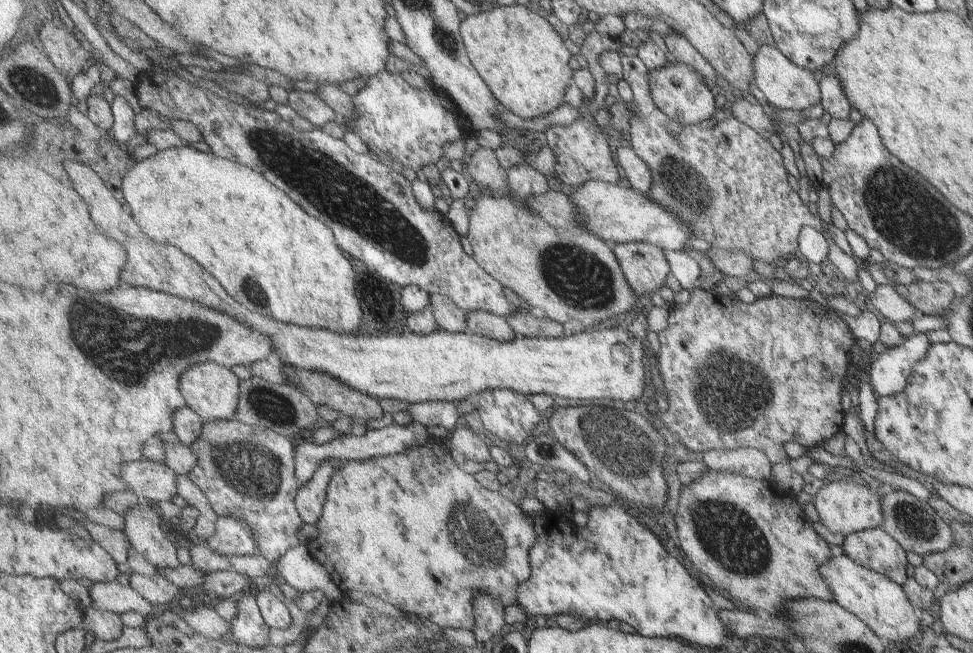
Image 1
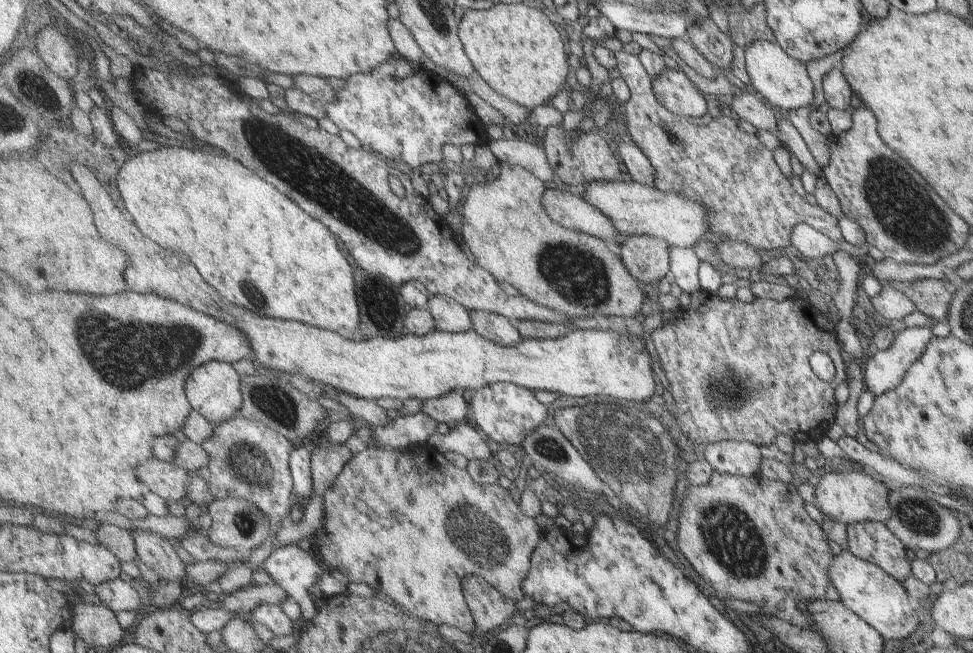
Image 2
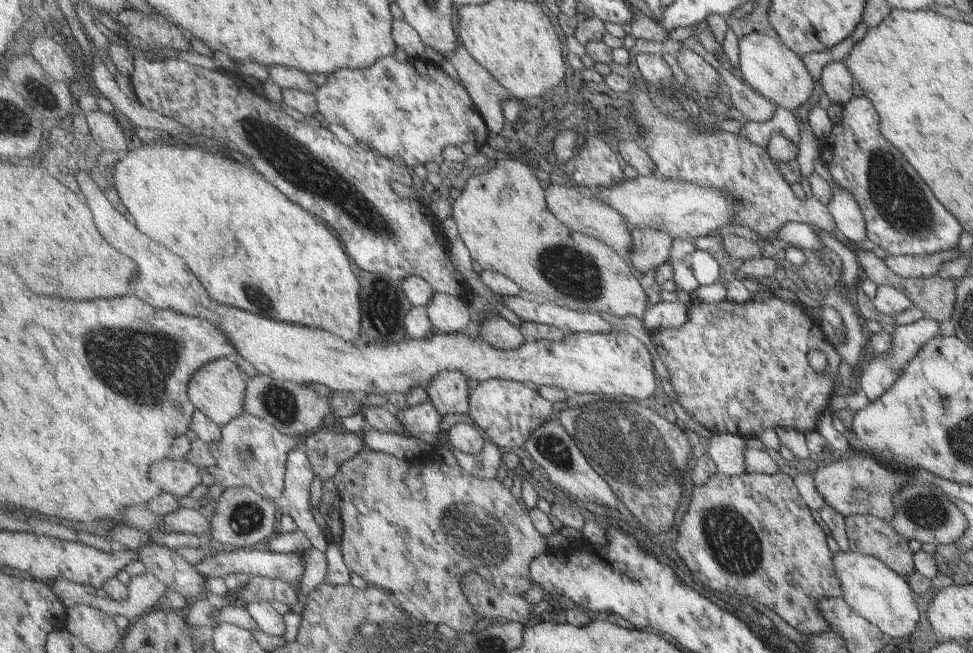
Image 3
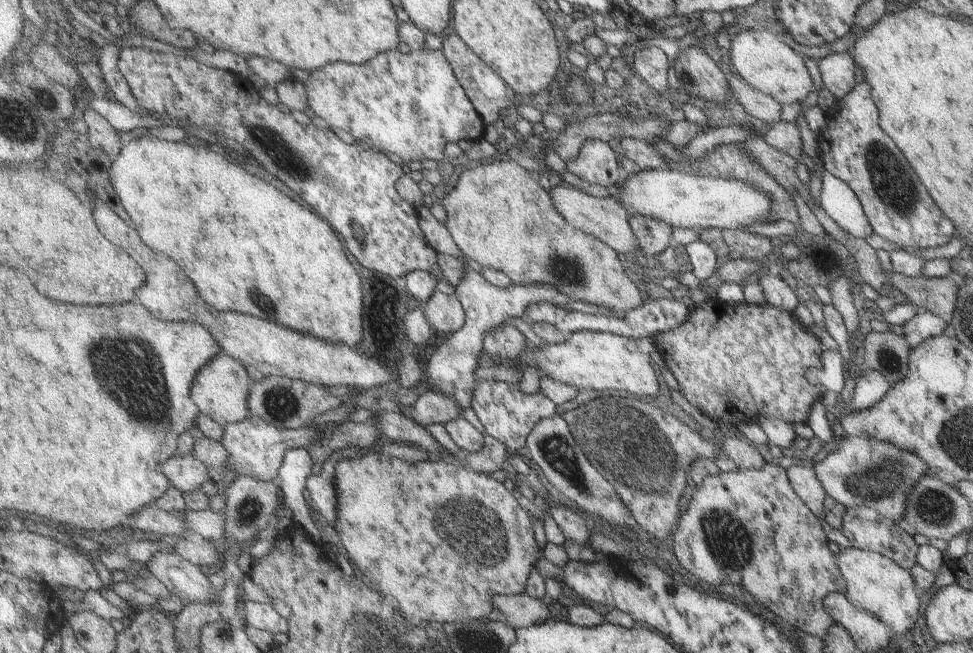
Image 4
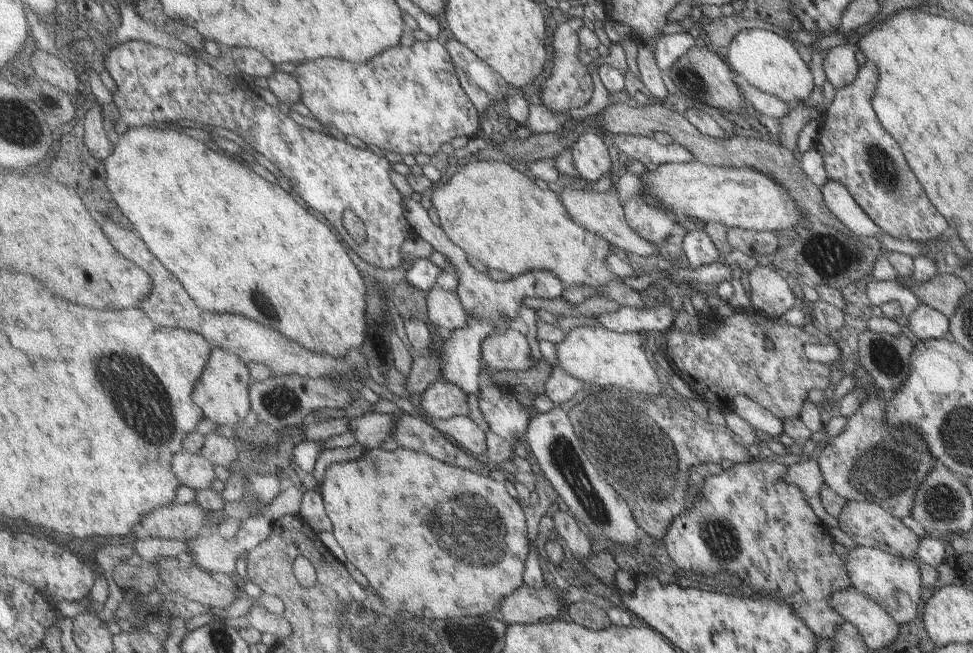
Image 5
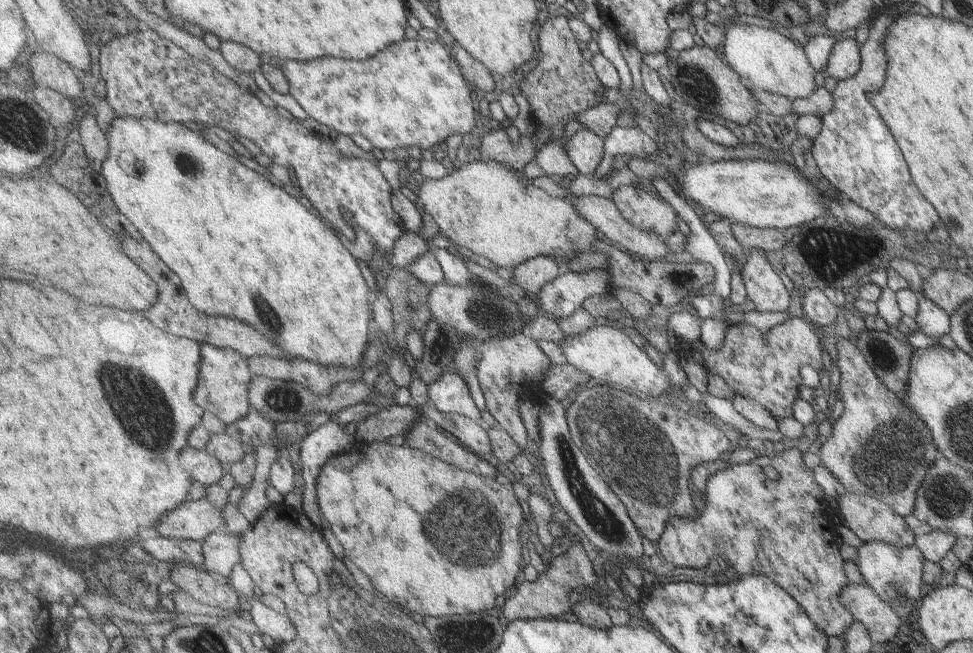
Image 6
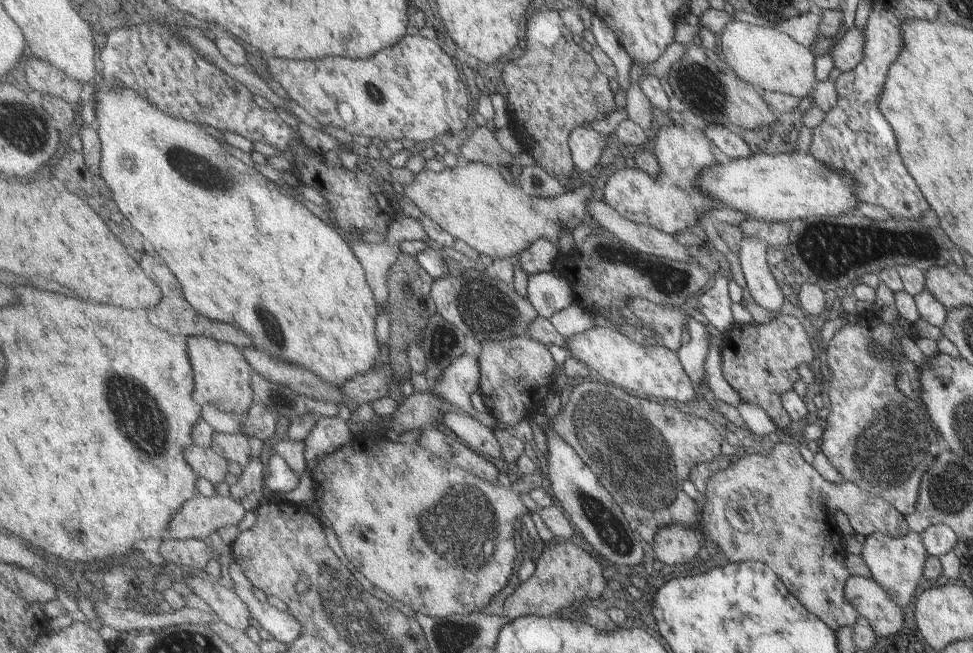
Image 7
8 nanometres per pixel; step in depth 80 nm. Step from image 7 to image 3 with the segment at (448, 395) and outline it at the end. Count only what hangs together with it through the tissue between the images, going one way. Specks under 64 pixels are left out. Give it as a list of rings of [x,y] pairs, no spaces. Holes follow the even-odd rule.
[[[429,399],[422,405],[407,407],[399,411],[398,419],[402,422],[407,436],[428,439],[439,434],[443,416]]]

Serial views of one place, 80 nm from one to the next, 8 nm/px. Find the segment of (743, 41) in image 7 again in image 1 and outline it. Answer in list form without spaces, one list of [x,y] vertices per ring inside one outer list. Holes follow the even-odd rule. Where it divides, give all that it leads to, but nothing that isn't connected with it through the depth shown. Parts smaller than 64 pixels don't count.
[[[761,44],[755,56],[752,58],[754,68],[754,84],[763,93],[772,107],[783,110],[805,110],[819,102],[819,87],[811,71],[801,70],[797,64],[793,64],[775,46]]]

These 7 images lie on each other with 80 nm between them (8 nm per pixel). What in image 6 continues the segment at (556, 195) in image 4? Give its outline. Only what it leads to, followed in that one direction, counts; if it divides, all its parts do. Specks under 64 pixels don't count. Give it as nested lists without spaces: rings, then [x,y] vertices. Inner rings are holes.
[[[571,195],[565,199],[578,209],[581,218],[591,223],[600,232],[605,242],[609,242],[637,257],[646,257],[648,260],[663,258],[669,252],[666,245],[663,244],[664,238],[657,236],[655,232],[649,233],[639,230],[635,225],[628,223],[611,199],[597,195]]]

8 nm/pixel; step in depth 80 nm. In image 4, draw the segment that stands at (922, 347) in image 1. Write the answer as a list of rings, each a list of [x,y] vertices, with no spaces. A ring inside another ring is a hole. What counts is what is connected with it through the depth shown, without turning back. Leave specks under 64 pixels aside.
[[[918,310],[901,327],[901,336],[906,340],[909,350],[929,337],[943,335],[946,322],[929,311]],[[866,370],[858,377],[853,390],[852,411],[869,408],[877,404],[889,390],[890,384],[880,375],[879,371]]]

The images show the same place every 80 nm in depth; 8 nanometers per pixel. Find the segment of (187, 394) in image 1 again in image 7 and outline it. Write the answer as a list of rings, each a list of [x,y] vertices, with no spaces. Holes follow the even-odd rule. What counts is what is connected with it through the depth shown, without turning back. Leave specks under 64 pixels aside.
[[[187,337],[190,359],[196,376],[194,399],[197,404],[209,404],[228,414],[245,416],[255,401],[252,387],[253,370],[244,352],[231,343],[207,337]]]

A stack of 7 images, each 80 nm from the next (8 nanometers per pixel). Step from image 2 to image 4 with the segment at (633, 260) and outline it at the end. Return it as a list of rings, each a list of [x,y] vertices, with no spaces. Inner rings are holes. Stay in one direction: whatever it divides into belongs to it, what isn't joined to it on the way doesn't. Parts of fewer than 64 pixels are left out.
[[[629,217],[628,225],[634,234],[636,246],[642,257],[658,256],[672,244],[672,229],[661,221],[645,217]]]

